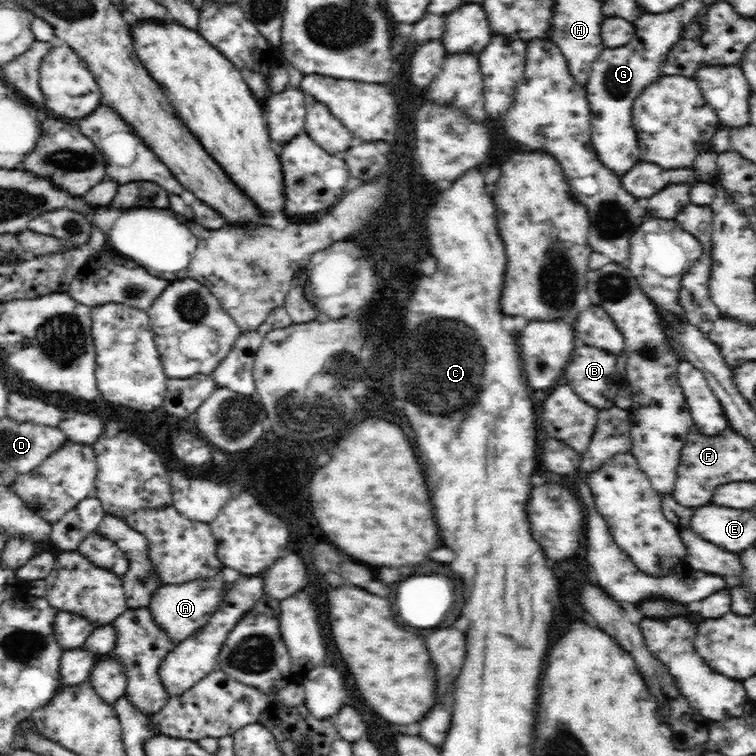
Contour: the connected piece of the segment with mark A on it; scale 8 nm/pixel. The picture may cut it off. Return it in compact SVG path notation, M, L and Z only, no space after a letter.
M222 572L208 580L192 580L186 584L168 584L158 587L151 595L147 609L158 629L168 637L172 645L190 638L211 619L227 594L222 584L226 583Z

